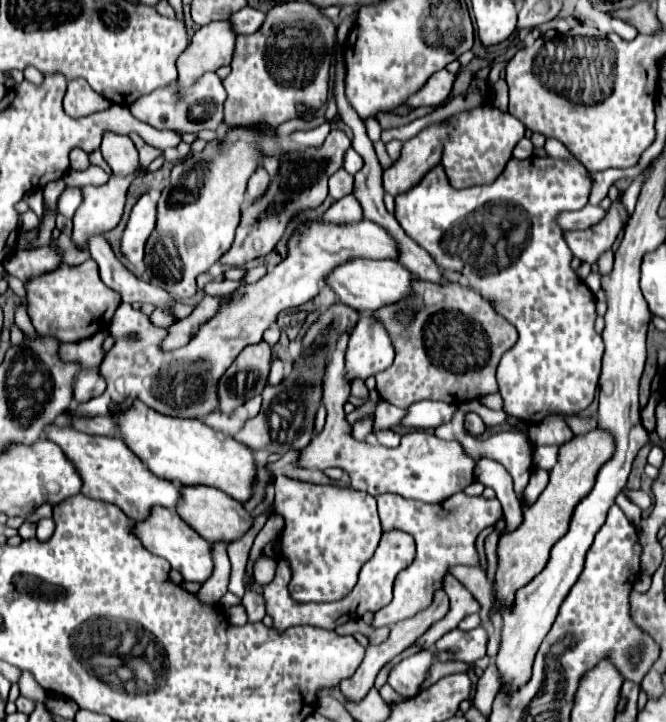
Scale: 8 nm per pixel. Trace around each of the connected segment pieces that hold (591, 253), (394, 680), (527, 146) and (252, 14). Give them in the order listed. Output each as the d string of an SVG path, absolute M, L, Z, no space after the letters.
M622 192L618 200L614 200L608 208L608 218L604 222L598 222L596 226L590 226L588 230L566 230L564 240L568 242L572 254L588 264L596 264L598 256L612 248L618 232L628 222L628 212L622 204Z
M422 650L406 660L402 660L390 674L388 684L400 696L416 696L422 682L428 678L430 666L436 662L436 654L432 650Z
M522 138L522 140L516 144L516 148L514 148L514 158L520 158L520 160L530 158L530 156L532 156L532 150L534 150L532 142L530 142L528 138Z
M244 6L242 10L234 12L228 18L228 22L232 22L232 28L236 30L238 36L240 34L254 34L262 26L262 22L264 22L264 12L254 10L250 6Z

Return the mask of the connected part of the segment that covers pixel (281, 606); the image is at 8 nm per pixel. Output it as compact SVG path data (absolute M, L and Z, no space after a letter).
M390 530L386 534L382 534L382 540L374 552L374 556L362 566L360 570L360 578L358 584L354 586L354 590L340 602L332 602L332 604L300 604L294 602L288 594L288 582L290 582L290 566L288 562L278 560L278 568L276 568L276 578L264 586L264 598L266 598L266 612L274 618L274 628L278 632L284 632L290 626L316 626L316 628L324 628L324 630L334 630L336 626L360 618L364 612L378 612L380 608L384 608L390 600L392 600L392 584L394 578L400 570L404 570L414 558L414 542L408 534L400 532L400 530Z

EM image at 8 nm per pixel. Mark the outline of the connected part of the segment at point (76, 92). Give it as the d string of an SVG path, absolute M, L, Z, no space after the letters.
M78 78L76 82L68 82L68 90L64 96L64 112L72 118L82 118L88 116L92 112L102 112L110 106L112 102L108 102L104 96L96 94L88 82L84 82L82 78Z

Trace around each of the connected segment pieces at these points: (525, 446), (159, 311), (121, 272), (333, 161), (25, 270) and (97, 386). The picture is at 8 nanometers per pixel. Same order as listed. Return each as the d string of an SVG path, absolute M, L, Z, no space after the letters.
M458 410L458 412L454 414L454 418L452 418L448 424L438 426L438 428L434 430L434 434L436 434L438 438L442 438L442 440L458 440L474 460L480 460L480 458L492 458L492 460L500 462L500 464L510 472L510 476L514 478L514 490L516 490L516 494L520 496L522 490L524 490L526 484L528 484L530 474L532 474L532 464L530 464L530 462L532 462L532 444L528 442L524 430L526 430L526 426L520 424L518 428L500 432L500 434L488 438L488 440L478 440L478 438L472 438L472 436L464 430L464 412Z
M157 308L151 315L150 321L158 327L167 328L174 323L174 318L170 311L164 310L164 308Z
M96 234L94 238L90 238L86 242L90 256L98 262L100 266L100 276L104 280L104 284L108 284L112 290L122 294L122 302L152 302L156 306L170 306L174 310L176 320L182 320L184 316L188 316L194 306L186 306L186 304L174 304L168 296L168 292L164 292L162 288L150 284L150 282L142 282L138 280L112 252L110 244L106 242L106 238L102 234Z
M334 128L328 134L322 148L318 148L318 150L308 148L308 150L300 152L300 160L298 160L298 150L290 150L288 154L284 154L280 158L280 164L282 164L280 172L270 180L268 192L254 204L244 206L234 244L220 258L220 264L240 268L242 264L246 264L258 256L270 254L274 250L274 246L278 244L278 240L282 238L286 224L294 214L298 214L300 210L306 210L306 208L316 208L324 202L324 198L328 196L330 172L334 174L338 168L342 168L344 154L348 148L350 148L350 138L342 130Z
M52 242L52 244L48 244L44 248L36 248L36 250L16 250L10 258L6 258L2 262L2 266L8 274L26 282L32 276L54 270L60 262L62 262L62 258Z
M82 368L74 382L74 398L78 402L88 402L88 398L94 398L96 394L102 394L106 390L104 378L100 378L98 368Z

